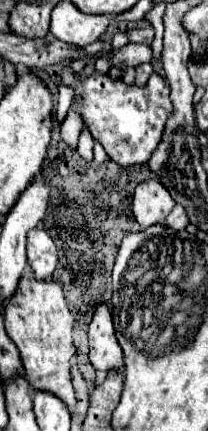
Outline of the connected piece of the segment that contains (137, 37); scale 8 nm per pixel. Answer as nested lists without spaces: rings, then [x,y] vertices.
[[[149,25],[149,27],[143,27],[143,29],[129,29],[127,37],[129,37],[129,43],[151,45],[151,41],[153,41],[153,27]]]

